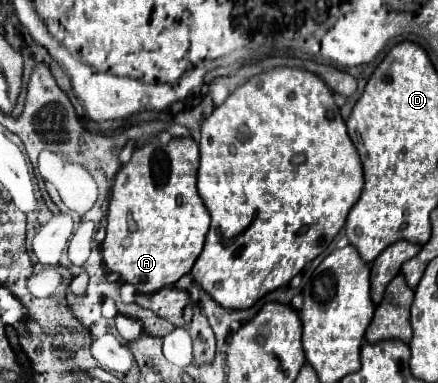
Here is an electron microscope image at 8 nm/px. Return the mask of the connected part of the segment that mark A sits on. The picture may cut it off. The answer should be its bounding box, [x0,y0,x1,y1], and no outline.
[101,136,209,294]

